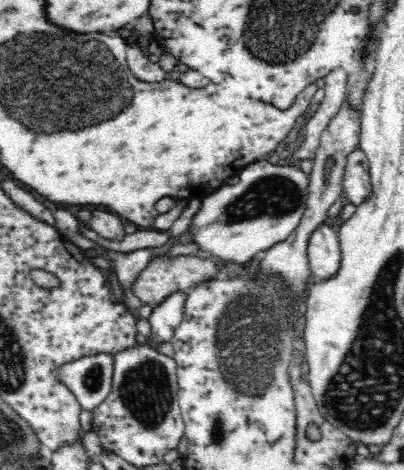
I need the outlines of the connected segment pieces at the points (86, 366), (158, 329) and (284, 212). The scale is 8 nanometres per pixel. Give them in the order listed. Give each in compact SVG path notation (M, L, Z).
M100 353L67 362L57 368L58 378L70 389L84 410L93 412L111 393L113 387L114 356Z
M177 292L165 298L159 305L154 306L148 318L151 335L148 345L156 349L165 343L171 342L176 327L181 323L187 293Z
M262 158L257 162L251 163L247 165L236 178L232 181L227 181L224 185L220 186L220 188L216 188L213 194L205 197L201 201L201 206L199 210L196 212L194 218L190 221L188 225L188 234L190 235L190 240L188 242L193 242L197 245L197 250L201 250L202 252L208 252L211 254L210 258L220 258L226 262L234 262L236 264L244 264L248 262L253 256L258 254L258 252L266 251L271 246L274 246L277 242L282 242L289 237L290 234L296 230L298 224L300 224L300 218L305 214L305 206L306 206L306 190L308 190L308 182L309 177L306 176L302 170L298 168L298 166L280 166L276 164L274 159L266 160L266 158Z

